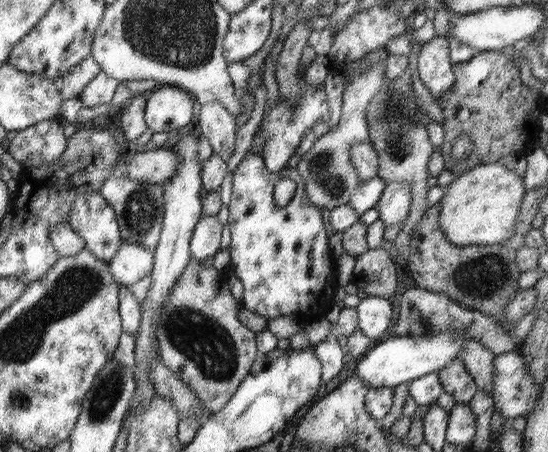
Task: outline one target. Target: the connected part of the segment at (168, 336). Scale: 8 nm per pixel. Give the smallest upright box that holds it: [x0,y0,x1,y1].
[156,259,260,414]

